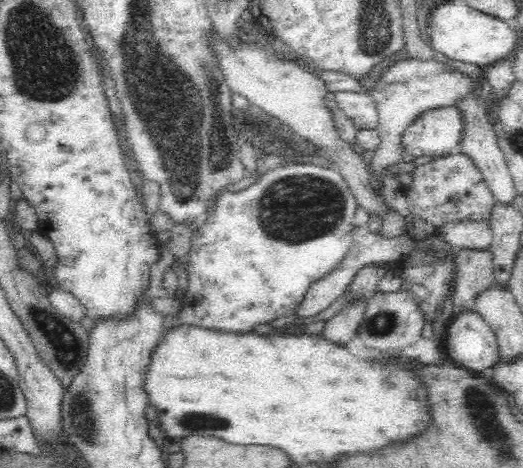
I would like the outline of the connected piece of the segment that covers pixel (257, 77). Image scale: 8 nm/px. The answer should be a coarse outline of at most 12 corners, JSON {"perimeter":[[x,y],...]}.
{"perimeter":[[221,49],[233,92],[320,147],[358,206],[394,210],[336,132],[338,92],[295,58]]}

